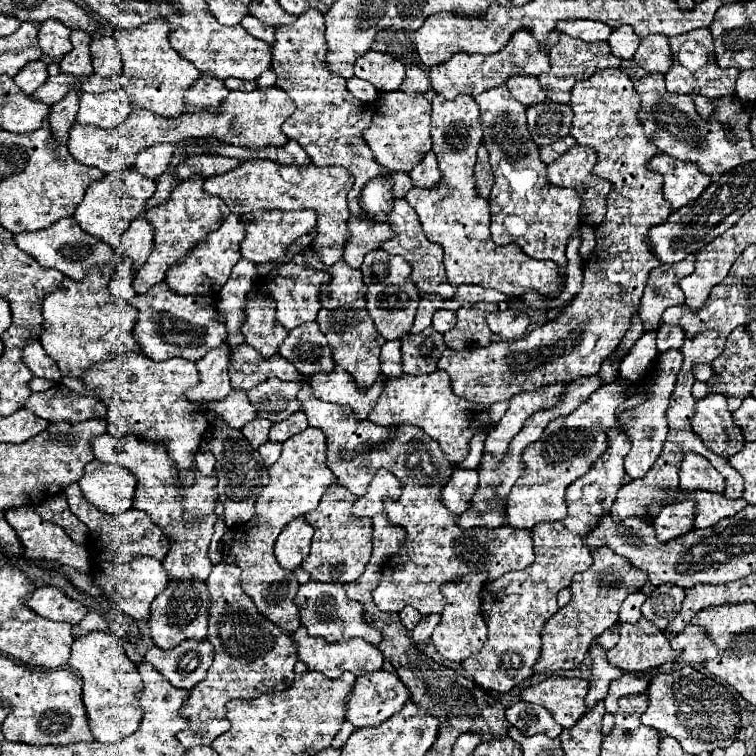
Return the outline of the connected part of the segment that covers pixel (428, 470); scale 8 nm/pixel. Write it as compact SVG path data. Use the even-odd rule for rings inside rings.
M309 385L301 387L299 403L303 405L303 413L309 417L309 425L319 427L327 437L327 465L337 475L339 483L353 495L363 497L371 477L379 469L391 471L403 485L399 501L383 501L389 523L405 527L407 537L399 553L389 557L387 565L383 565L381 583L373 591L373 601L381 611L399 613L403 607L411 605L421 615L441 613L445 607L441 583L467 573L487 573L487 579L493 581L507 571L525 569L533 563L535 555L529 529L459 529L459 517L439 501L439 489L447 485L453 465L447 461L447 455L441 451L439 443L423 433L423 429L415 425L379 427L371 421L357 421L347 407L315 399ZM361 445L373 445L373 449L357 455L351 461L343 461L339 457L343 449L355 449Z

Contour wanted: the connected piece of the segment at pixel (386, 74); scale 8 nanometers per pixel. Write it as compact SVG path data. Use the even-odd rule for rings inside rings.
M367 51L355 63L355 77L365 79L377 87L377 91L397 91L405 79L405 65L385 53Z

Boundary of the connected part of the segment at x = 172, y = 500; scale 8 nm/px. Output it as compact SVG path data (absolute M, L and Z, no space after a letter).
M111 433L99 435L93 439L93 453L103 463L117 463L131 471L137 479L133 507L145 511L167 535L171 537L171 551L167 553L163 567L169 577L199 577L207 579L211 573L211 561L207 557L207 549L213 537L213 525L217 521L215 503L217 495L217 475L205 477L195 463L191 471L195 473L195 481L191 487L179 485L179 471L175 469L175 461L167 457L167 449L163 445L155 445L153 441L143 441L141 437L113 437Z

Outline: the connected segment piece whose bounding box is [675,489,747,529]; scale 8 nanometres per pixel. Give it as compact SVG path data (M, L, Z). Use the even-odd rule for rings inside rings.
M679 489L675 497L677 497L677 499L685 499L685 497L697 499L695 525L697 525L699 529L703 529L703 527L713 527L713 525L717 525L717 521L721 521L721 519L725 519L725 517L733 517L735 513L739 513L741 509L747 507L747 501L743 501L743 499L727 499L725 495L715 495L715 493L707 493L707 491L683 493L683 491Z

